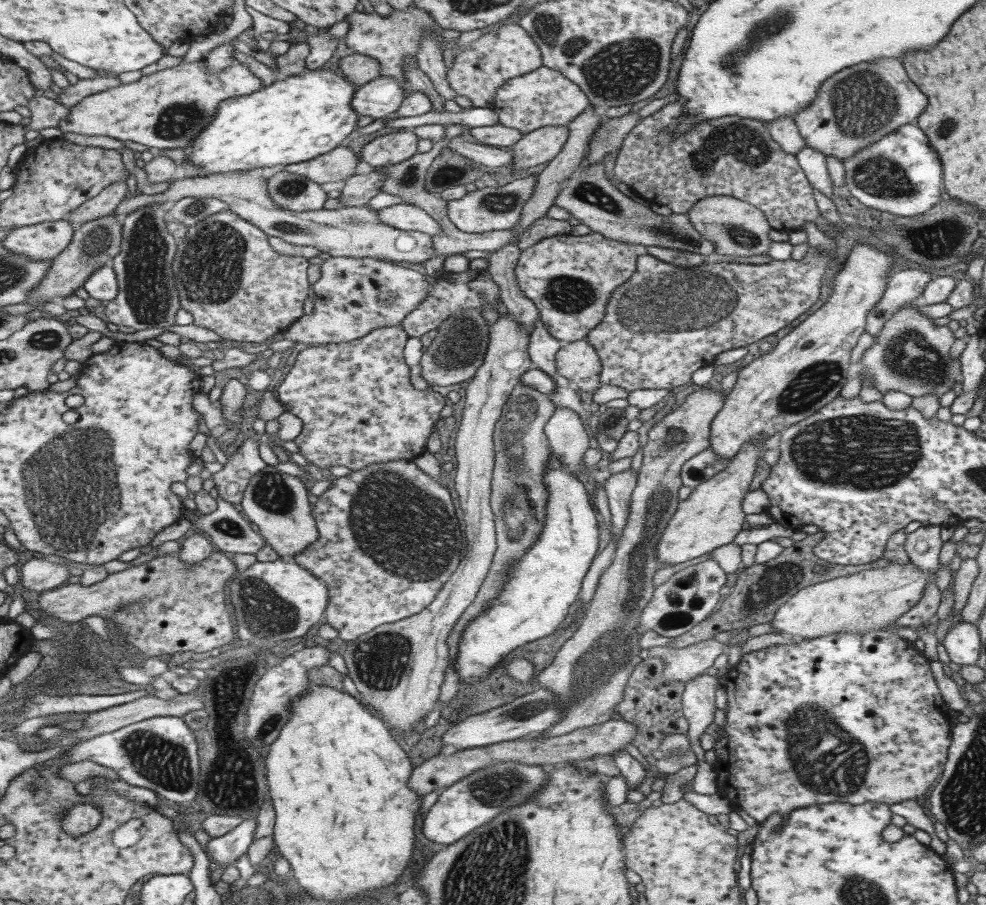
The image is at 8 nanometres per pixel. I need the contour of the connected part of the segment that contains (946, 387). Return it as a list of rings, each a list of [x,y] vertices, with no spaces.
[[[918,296],[916,303],[902,305],[875,336],[876,344],[872,344],[859,360],[862,368],[858,376],[862,382],[865,378],[871,378],[878,392],[897,390],[913,399],[926,394],[941,397],[950,392],[954,384],[963,382],[961,360],[950,357],[955,334],[948,325],[937,325],[935,319],[924,316],[919,311],[919,305],[924,305],[921,296]]]

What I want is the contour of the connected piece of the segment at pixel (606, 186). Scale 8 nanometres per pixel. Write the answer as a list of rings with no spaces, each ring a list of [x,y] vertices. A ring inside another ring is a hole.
[[[595,163],[584,168],[578,176],[572,176],[567,186],[558,193],[553,203],[556,208],[564,208],[572,218],[585,224],[592,231],[606,238],[625,243],[675,248],[695,252],[709,258],[715,254],[715,244],[698,232],[688,218],[688,214],[660,216],[650,210],[649,203],[641,201],[633,194],[624,195],[604,175],[604,164]]]

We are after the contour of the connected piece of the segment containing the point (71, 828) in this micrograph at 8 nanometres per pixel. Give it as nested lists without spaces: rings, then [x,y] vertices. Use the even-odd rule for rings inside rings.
[[[76,803],[70,812],[63,816],[61,826],[68,835],[80,837],[80,835],[94,831],[96,826],[101,824],[102,817],[101,810],[96,805]]]

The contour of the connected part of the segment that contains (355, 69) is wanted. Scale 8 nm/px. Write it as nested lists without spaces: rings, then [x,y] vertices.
[[[349,52],[336,63],[335,68],[356,88],[380,77],[378,61],[365,54]]]

